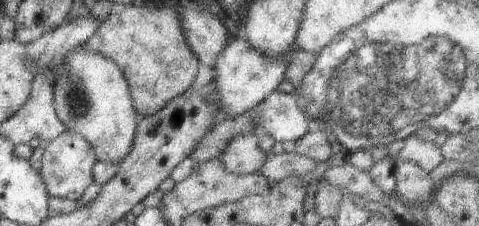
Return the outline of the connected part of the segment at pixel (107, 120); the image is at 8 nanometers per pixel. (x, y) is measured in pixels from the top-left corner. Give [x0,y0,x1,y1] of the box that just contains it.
[54,44,139,163]

